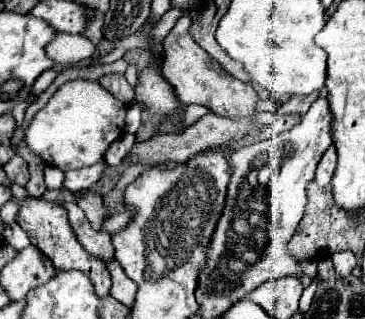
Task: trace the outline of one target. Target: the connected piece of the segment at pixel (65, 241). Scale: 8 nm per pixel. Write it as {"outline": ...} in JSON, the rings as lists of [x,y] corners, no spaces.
{"outline":[[[28,198],[28,200],[18,202],[18,204],[20,204],[20,214],[18,214],[18,224],[20,224],[20,228],[28,234],[28,238],[32,240],[32,244],[34,244],[42,254],[46,254],[46,256],[52,260],[56,272],[80,270],[80,272],[88,274],[88,278],[94,282],[94,292],[96,292],[96,296],[106,298],[108,292],[110,292],[110,286],[112,286],[110,272],[108,272],[108,268],[104,266],[104,262],[96,260],[96,258],[90,256],[90,254],[86,254],[86,250],[82,250],[80,242],[76,242],[76,236],[74,236],[74,232],[70,230],[70,224],[68,224],[64,206],[46,202],[46,200],[42,200],[42,198]]]}

